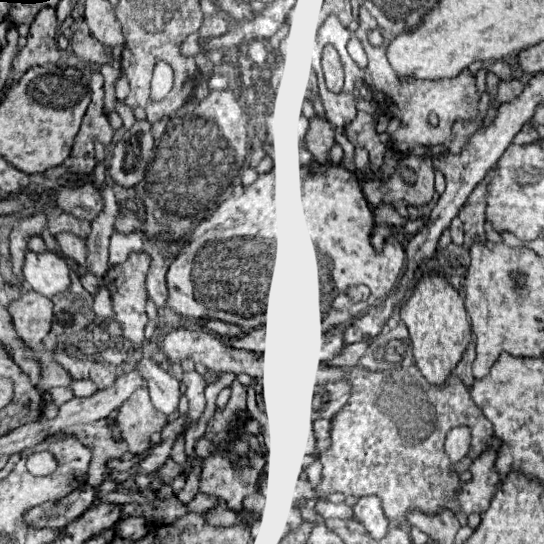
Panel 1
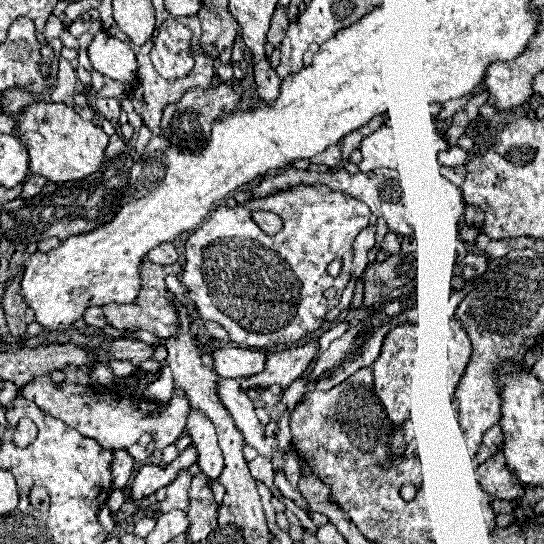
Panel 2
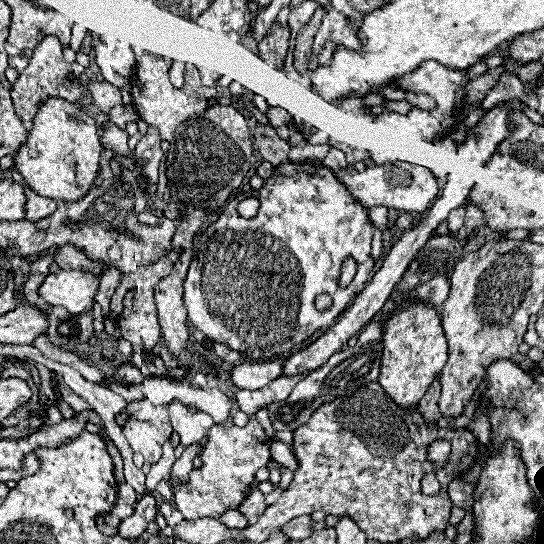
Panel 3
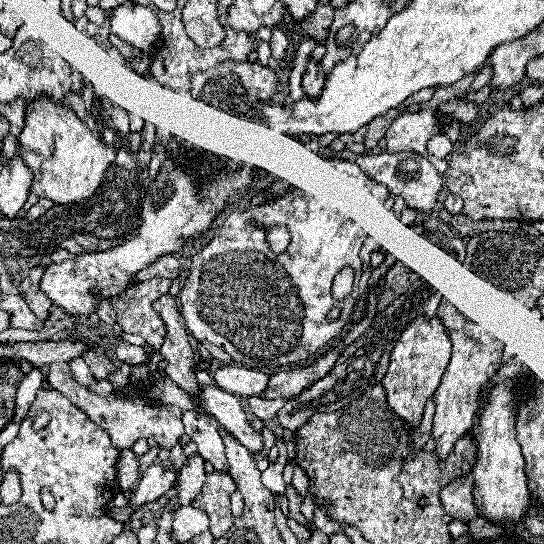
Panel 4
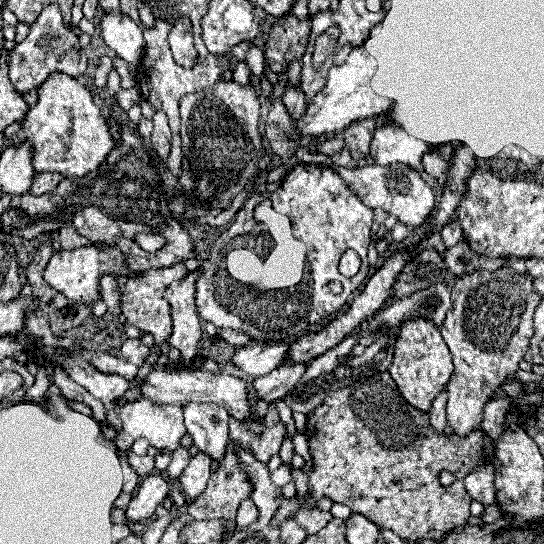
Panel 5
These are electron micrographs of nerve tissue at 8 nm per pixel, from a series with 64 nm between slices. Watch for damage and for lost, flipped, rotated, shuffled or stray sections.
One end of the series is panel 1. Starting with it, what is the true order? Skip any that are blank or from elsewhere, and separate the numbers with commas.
1, 3, 5, 4, 2

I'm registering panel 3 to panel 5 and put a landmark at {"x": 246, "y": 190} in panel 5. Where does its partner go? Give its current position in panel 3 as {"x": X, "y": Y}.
{"x": 231, "y": 191}

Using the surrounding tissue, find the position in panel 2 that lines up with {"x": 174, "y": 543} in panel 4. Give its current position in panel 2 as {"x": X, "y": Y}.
{"x": 161, "y": 543}

